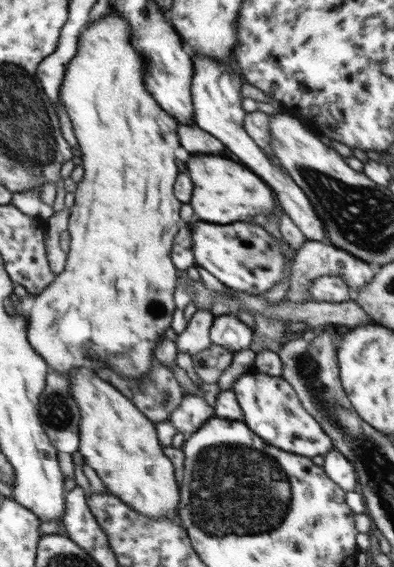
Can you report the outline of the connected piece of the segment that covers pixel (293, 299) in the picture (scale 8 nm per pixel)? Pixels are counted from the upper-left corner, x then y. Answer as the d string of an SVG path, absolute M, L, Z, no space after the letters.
M307 240L304 242L304 246L300 246L300 250L296 252L294 260L291 263L292 269L290 269L290 272L292 272L292 277L289 278L290 290L287 292L287 301L290 301L290 303L306 303L309 295L308 289L310 289L312 281L326 275L340 276L346 282L346 286L350 288L353 300L353 297L356 296L360 288L364 288L366 284L370 284L371 279L377 273L377 269L373 266L324 241Z

